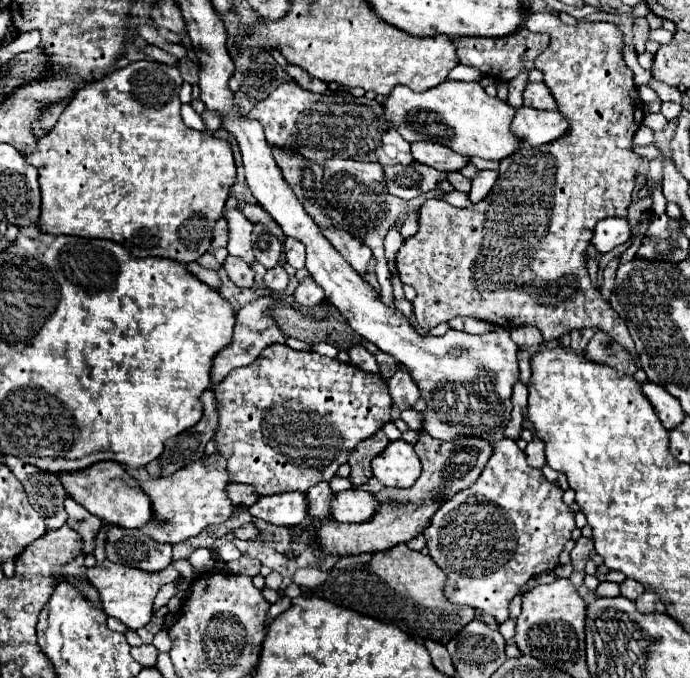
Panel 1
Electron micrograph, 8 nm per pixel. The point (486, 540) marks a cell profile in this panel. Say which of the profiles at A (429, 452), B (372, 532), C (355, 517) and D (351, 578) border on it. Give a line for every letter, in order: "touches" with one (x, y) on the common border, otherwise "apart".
A: touches (475, 480)
B: touches (431, 518)
C: apart
D: touches (445, 585)

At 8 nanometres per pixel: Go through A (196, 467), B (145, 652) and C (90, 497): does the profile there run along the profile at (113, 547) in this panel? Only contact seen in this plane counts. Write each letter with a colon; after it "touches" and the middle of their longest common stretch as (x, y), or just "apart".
A: touches (153, 538)
B: apart
C: touches (125, 527)

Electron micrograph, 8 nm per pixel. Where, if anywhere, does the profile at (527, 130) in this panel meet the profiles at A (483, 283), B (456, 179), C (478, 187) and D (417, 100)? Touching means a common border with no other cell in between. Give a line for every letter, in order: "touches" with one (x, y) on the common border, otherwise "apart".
A: touches (554, 139)
B: apart
C: apart
D: touches (513, 132)

